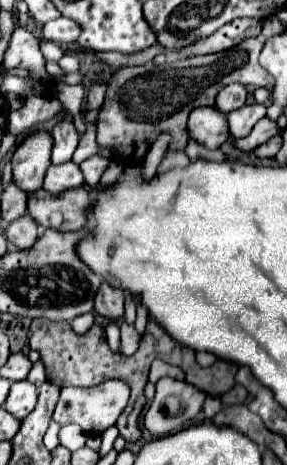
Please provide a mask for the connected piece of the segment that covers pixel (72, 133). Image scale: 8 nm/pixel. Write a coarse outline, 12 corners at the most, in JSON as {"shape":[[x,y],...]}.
{"shape":[[73,121],[53,131],[53,163],[71,159],[79,135]]}

